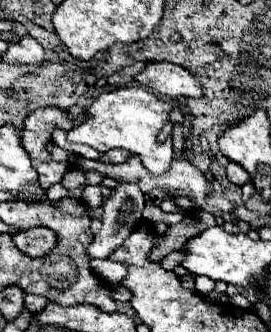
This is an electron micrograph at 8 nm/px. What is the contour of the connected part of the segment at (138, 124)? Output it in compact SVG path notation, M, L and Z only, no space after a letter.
M136 84L102 92L84 110L82 120L68 132L68 142L88 144L98 152L106 152L112 148L126 148L128 152L138 154L142 158L142 164L152 174L164 174L170 168L170 160L174 156L172 140L166 140L166 144L158 144L156 134L168 120L172 108L174 108L172 102L166 102L162 96L158 98L148 88Z

